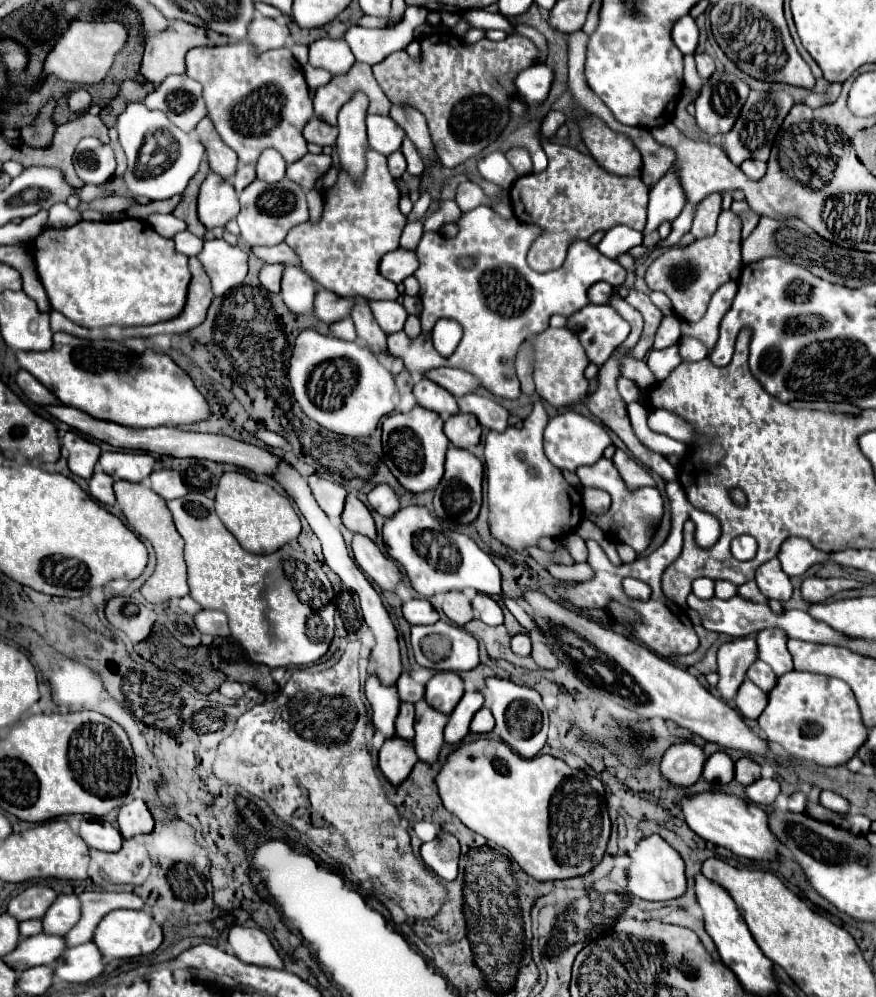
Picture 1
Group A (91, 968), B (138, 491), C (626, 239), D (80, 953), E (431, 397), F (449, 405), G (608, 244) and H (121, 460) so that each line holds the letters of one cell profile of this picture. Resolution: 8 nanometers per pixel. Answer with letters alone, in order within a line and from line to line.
A D
B
C G
E F
H

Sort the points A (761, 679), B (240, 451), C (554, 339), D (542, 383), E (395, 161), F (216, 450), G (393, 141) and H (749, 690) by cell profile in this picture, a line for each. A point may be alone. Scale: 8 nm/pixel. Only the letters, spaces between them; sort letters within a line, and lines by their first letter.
A
B F
C D
E
G
H

